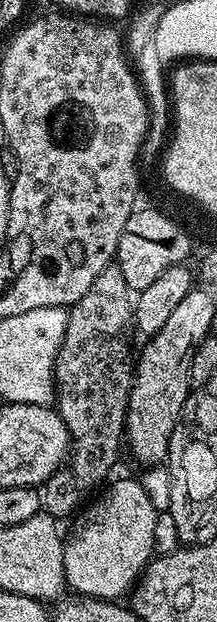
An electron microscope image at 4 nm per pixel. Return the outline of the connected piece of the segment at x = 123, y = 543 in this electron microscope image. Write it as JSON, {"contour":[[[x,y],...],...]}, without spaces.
{"contour":[[[122,478],[120,480],[113,479],[88,505],[85,505],[81,512],[75,517],[74,526],[67,533],[65,540],[63,541],[64,548],[64,572],[67,587],[74,591],[77,595],[92,596],[101,600],[113,600],[117,601],[123,599],[122,596],[126,595],[133,589],[141,576],[143,570],[147,567],[154,556],[154,539],[153,531],[155,530],[155,518],[157,512],[154,505],[148,499],[148,494],[145,493],[142,483],[139,479],[134,478]]]}

